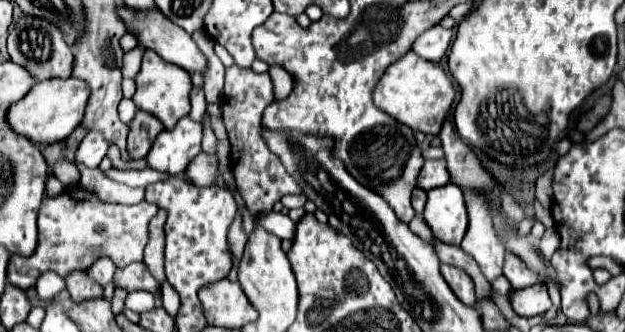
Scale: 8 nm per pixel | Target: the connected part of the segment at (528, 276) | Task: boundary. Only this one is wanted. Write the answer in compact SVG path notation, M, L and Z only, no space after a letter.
M506 251L506 257L504 257L504 277L512 283L514 291L520 291L524 287L538 283L538 277L524 265L524 261L520 261L520 257L516 257L510 251Z

